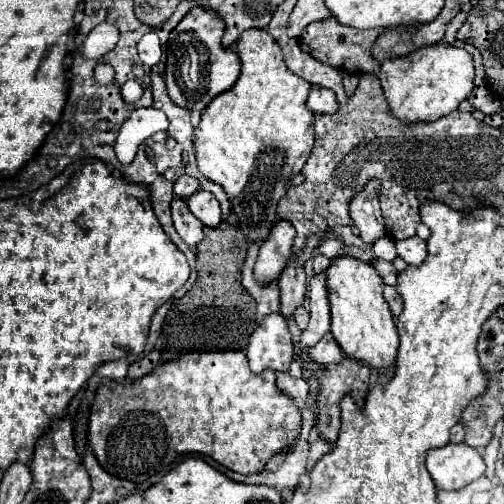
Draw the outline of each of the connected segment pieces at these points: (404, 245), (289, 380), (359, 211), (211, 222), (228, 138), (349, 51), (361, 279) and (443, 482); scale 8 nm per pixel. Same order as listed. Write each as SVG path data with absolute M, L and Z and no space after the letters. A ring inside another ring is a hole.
M412 236L412 238L406 238L406 240L398 240L396 242L396 252L406 264L418 266L426 258L426 242L420 240L418 236Z
M276 372L276 384L278 388L288 394L294 400L306 400L308 398L308 382L302 378L292 378L288 372Z
M372 178L370 182L366 182L364 190L350 200L352 224L360 230L360 238L366 244L372 244L376 238L386 234L378 196L380 196L380 182Z
M198 190L188 198L188 208L206 226L214 228L220 224L220 204L212 192Z
M244 30L236 42L236 50L242 58L242 74L230 90L212 98L212 102L202 110L202 118L194 128L192 140L196 146L198 170L226 190L246 240L260 244L276 220L278 200L286 194L292 184L292 176L302 170L314 146L314 114L306 108L306 98L312 84L288 70L280 44L266 30Z
M330 16L326 20L308 24L304 34L300 36L300 42L310 48L310 54L316 60L330 64L338 70L346 70L352 74L378 74L380 62L372 56L372 46L376 42L376 38L378 38L378 28L356 30L352 26L342 26L334 16Z
M336 256L330 260L326 274L328 302L332 314L330 332L344 350L346 356L366 362L374 374L386 382L394 368L398 350L398 332L388 302L384 300L384 280L370 262L362 262L354 256Z
M462 442L430 450L426 456L426 468L438 490L460 490L480 478L486 464L478 450Z

